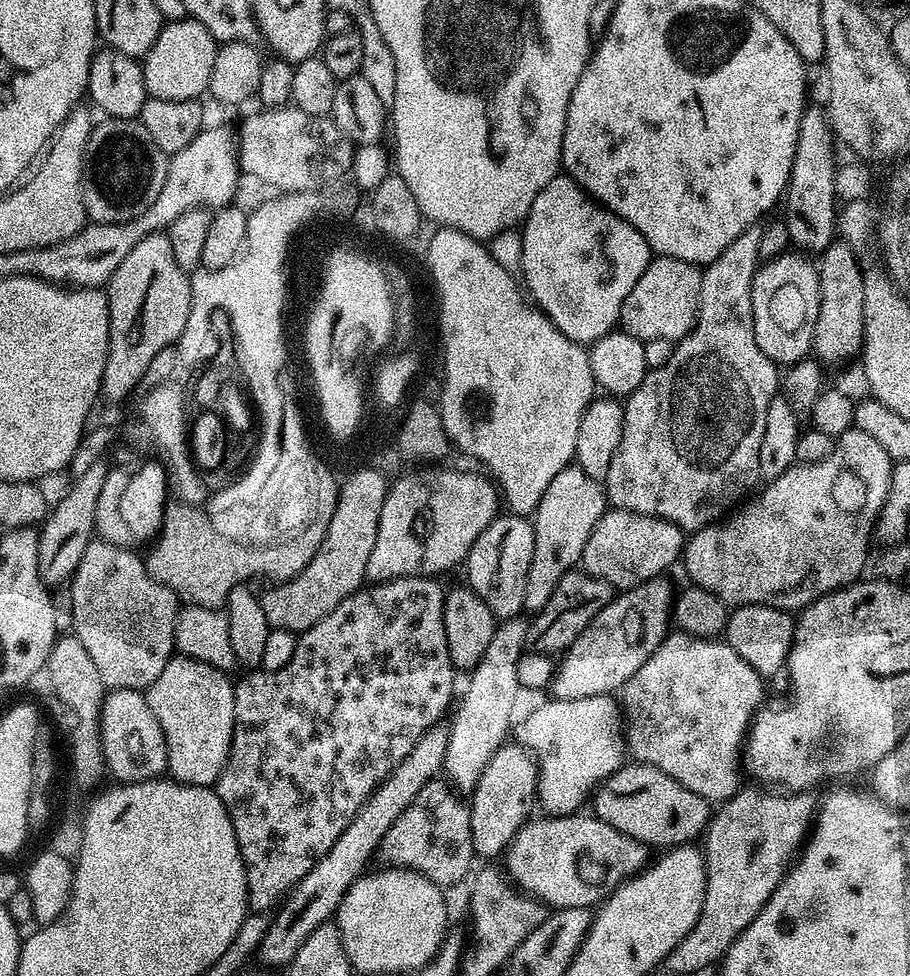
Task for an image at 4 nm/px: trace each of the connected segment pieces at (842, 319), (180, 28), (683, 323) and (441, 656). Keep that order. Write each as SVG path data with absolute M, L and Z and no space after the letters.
M833 239L818 256L820 274L820 305L818 322L814 322L811 355L821 365L844 366L861 355L864 347L864 320L862 310L863 270L852 244Z
M185 18L165 23L161 27L154 46L143 57L144 85L151 98L167 100L194 100L208 92L210 70L214 70L214 58L218 41L197 20Z
M656 256L649 260L642 278L634 282L634 290L626 294L618 321L623 331L639 340L666 338L673 342L692 331L696 312L700 308L700 278L702 272L697 265L682 262L678 258Z
M403 576L402 578L394 578L393 580L381 580L373 583L371 586L361 587L359 592L356 592L350 598L346 598L338 606L334 606L334 610L330 610L330 614L326 614L326 618L322 618L312 628L306 629L305 632L299 633L296 649L294 650L293 657L290 658L290 662L286 663L286 666L277 670L277 672L267 672L265 670L252 670L249 676L244 676L239 681L238 679L234 684L234 734L232 735L232 741L230 742L230 754L226 758L226 766L222 766L222 774L217 778L214 791L218 794L218 798L222 802L222 806L226 806L226 810L230 814L230 822L234 826L234 834L236 835L236 841L240 847L240 853L242 854L242 862L244 863L244 873L246 874L246 882L248 883L248 907L253 913L256 914L268 914L273 911L283 901L284 897L291 892L292 887L305 876L307 872L314 867L325 854L330 851L334 846L334 842L338 842L338 838L342 834L342 830L346 830L346 826L350 826L350 822L354 818L354 814L358 814L360 807L367 802L370 798L370 794L378 785L381 780L387 778L395 768L406 758L406 754L410 754L410 750L414 750L414 746L422 738L422 734L426 734L426 730L430 730L435 724L441 723L443 716L449 711L452 700L452 675L454 675L454 669L450 662L450 654L448 653L448 647L446 646L446 630L440 632L440 621L444 619L444 598L446 595L445 589L440 589L441 581L436 578L429 578L427 576Z

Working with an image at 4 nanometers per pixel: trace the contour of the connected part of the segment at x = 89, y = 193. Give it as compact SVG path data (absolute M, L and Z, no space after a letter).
M104 118L93 127L88 135L84 161L82 162L82 198L84 199L84 211L87 219L93 224L121 224L127 220L133 220L138 214L142 214L158 198L158 190L166 182L166 170L169 157L164 155L154 142L150 142L150 134L135 120L114 120Z

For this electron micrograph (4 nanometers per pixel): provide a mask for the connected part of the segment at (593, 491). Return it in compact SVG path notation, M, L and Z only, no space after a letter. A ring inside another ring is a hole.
M578 466L554 474L554 482L546 486L546 494L542 494L542 502L538 502L532 520L534 558L530 558L530 574L526 574L525 613L535 614L544 609L558 582L583 561L586 542L605 511L606 493L601 481L590 478Z

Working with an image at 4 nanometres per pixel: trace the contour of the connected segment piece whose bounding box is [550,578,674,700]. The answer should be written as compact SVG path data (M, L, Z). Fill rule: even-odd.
M664 578L647 580L625 588L612 600L594 614L594 618L584 627L582 634L565 648L555 665L550 685L550 696L553 700L589 698L591 695L609 695L621 691L624 683L656 650L670 632L670 617L674 612L674 588Z

